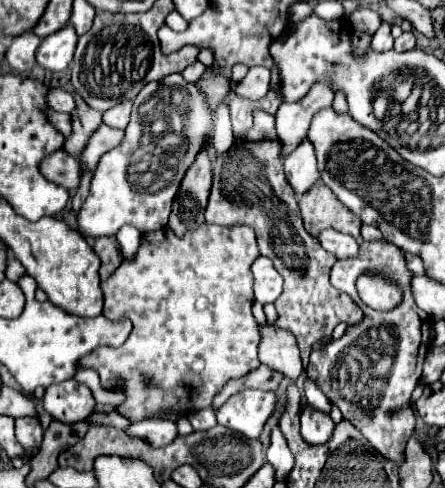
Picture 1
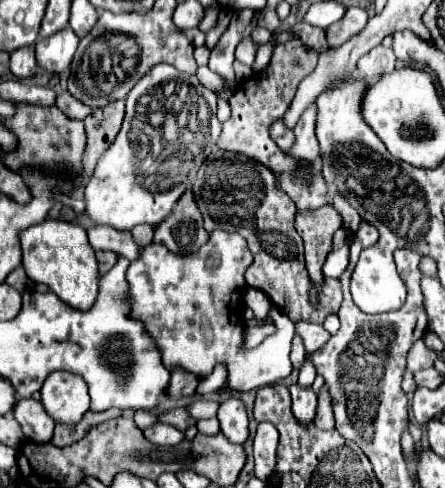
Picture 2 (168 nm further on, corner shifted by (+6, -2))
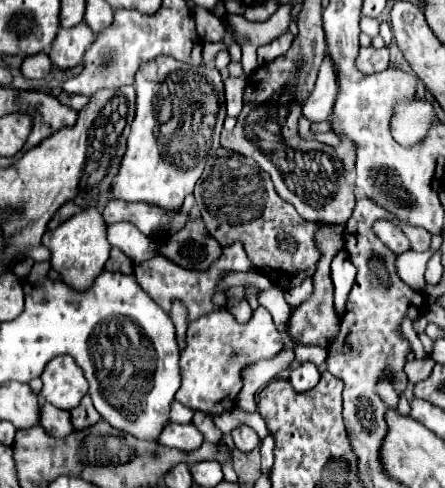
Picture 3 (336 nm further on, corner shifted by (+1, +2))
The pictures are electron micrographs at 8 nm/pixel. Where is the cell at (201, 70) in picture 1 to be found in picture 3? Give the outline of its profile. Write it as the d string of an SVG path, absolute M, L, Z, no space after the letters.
M225 77L225 101L227 101L227 115L229 117L239 115L239 111L243 107L243 89L245 89L245 79L239 81L233 77Z

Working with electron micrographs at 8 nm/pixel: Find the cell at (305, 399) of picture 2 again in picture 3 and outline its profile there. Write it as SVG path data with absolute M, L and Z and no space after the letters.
M301 363L299 367L295 367L293 371L291 371L291 375L289 375L289 381L291 381L291 385L295 387L295 391L307 391L307 389L311 389L311 387L315 387L317 383L319 383L319 377L321 377L321 373L319 373L319 369L317 369L317 365L315 363Z

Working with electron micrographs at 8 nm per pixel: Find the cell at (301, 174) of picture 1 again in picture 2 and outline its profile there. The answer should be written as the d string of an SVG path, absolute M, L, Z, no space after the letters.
M314 105L312 109L306 109L302 119L298 121L298 125L294 127L294 135L296 143L286 151L286 155L294 157L296 161L314 163L318 155L318 141L314 137Z

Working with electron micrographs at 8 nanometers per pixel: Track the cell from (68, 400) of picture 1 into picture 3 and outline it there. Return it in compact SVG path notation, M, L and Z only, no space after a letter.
M59 355L51 359L45 371L41 373L41 381L43 381L41 397L47 403L67 411L79 405L81 397L89 389L83 369L69 355Z

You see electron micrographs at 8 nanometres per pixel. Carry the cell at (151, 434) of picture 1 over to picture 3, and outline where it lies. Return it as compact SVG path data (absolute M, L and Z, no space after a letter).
M169 423L161 437L159 443L171 449L179 449L179 451L195 451L201 447L203 443L203 433L193 425L177 425L177 423Z

